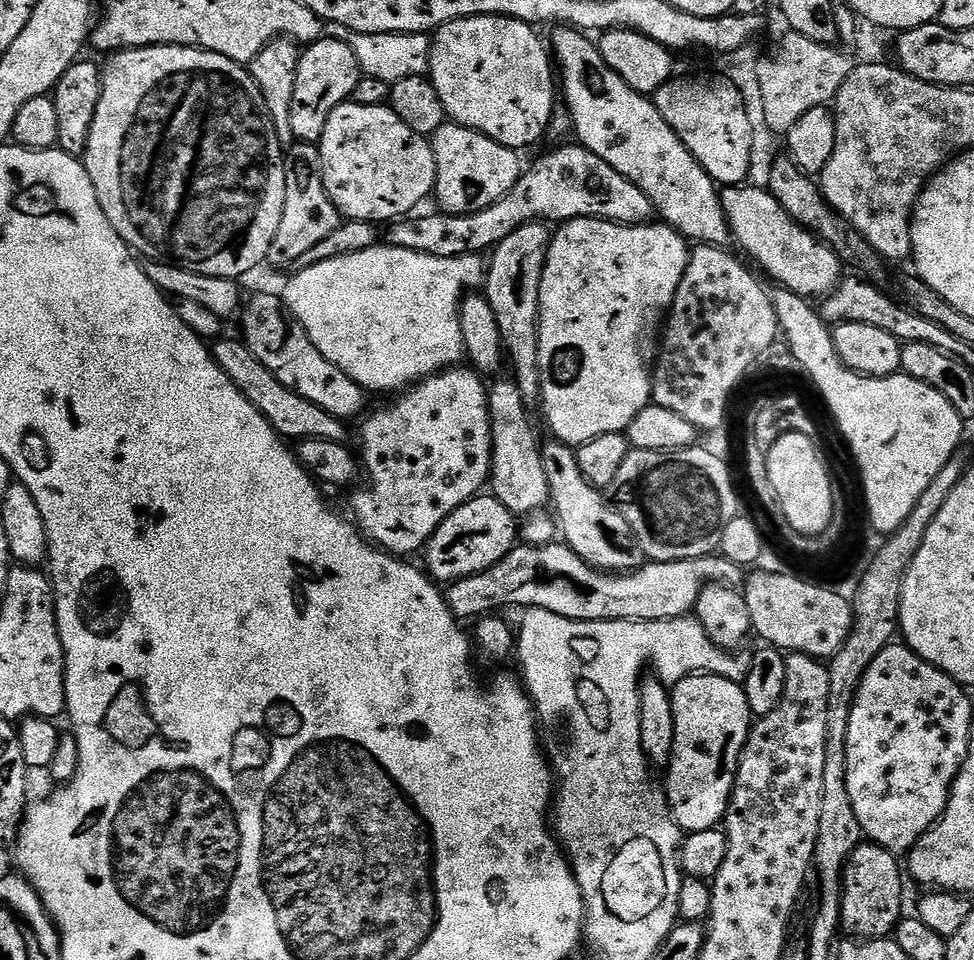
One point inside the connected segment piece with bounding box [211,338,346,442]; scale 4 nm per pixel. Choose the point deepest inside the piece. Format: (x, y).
(290, 414)

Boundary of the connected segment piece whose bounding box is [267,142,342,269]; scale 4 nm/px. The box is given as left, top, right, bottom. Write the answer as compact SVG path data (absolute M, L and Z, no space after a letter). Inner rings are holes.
M293 142L287 145L284 153L284 169L286 170L286 206L282 222L278 222L278 234L274 234L274 242L268 251L267 263L276 268L292 268L318 242L323 242L329 234L334 234L342 223L340 211L334 206L330 194L326 194L326 186L320 177L320 150L316 144Z

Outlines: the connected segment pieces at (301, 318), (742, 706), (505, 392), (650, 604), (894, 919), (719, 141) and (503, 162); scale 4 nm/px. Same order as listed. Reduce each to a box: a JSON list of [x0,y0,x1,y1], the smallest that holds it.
[[282,246,486,394],[666,674,754,833],[488,379,550,518],[444,542,745,622],[841,842,905,940],[653,77,752,186],[430,122,522,216]]

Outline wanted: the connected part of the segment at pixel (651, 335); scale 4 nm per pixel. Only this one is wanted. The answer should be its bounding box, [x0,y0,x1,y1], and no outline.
[540,220,689,446]

